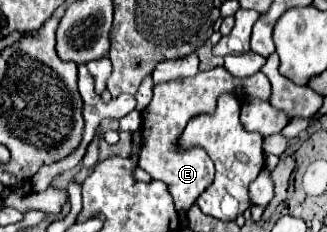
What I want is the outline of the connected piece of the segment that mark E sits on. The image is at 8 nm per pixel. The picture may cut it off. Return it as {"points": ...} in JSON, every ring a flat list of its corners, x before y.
{"points":[[223,66,207,70,207,72,197,72,197,76,187,78,187,80,173,80,165,82,153,88,153,100,151,104,143,110,143,146,139,154,139,166,153,178,161,180,169,186,169,192,173,196,177,212,187,212,187,208,193,206,197,196,211,184,215,168,207,152,201,148,193,148,187,152,179,152,175,148,175,140,179,138,181,130,187,126,187,120,199,114,215,112,217,98,223,94,235,94,237,98,259,98,269,102,271,98,271,82,263,72,255,72,249,78,235,78,231,76]]}

